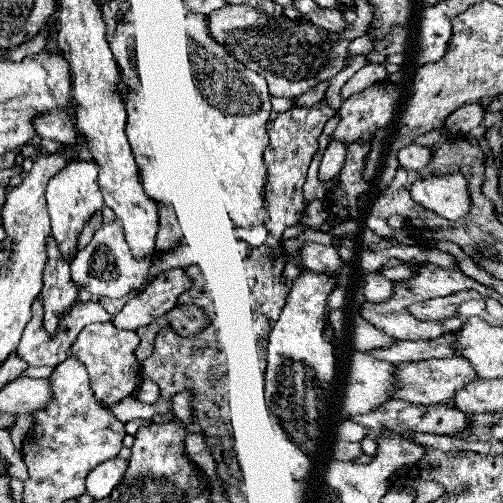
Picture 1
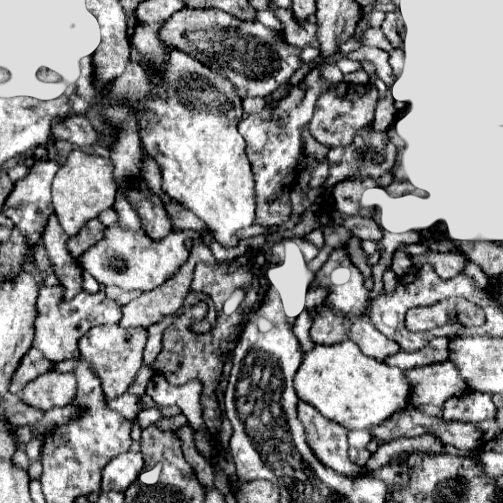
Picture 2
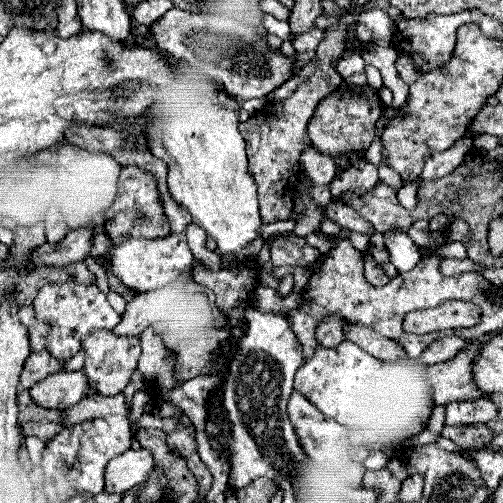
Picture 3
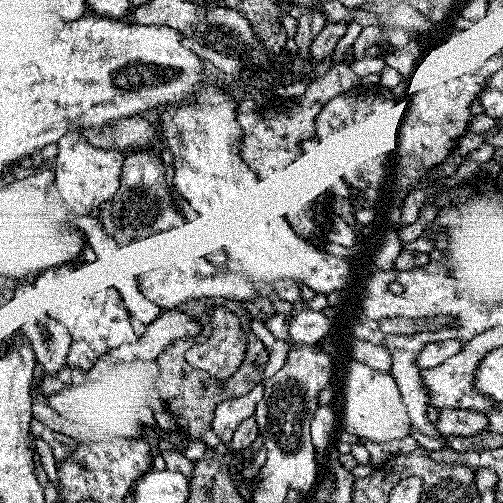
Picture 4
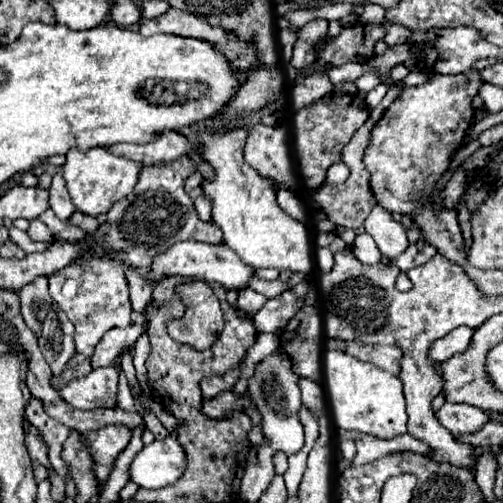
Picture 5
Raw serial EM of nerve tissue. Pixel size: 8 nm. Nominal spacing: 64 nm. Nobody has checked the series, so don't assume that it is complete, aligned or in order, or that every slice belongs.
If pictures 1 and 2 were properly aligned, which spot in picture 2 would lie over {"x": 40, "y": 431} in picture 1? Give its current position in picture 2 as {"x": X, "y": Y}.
{"x": 55, "y": 426}

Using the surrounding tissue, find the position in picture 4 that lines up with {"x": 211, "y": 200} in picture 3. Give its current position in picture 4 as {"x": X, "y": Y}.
{"x": 213, "y": 190}

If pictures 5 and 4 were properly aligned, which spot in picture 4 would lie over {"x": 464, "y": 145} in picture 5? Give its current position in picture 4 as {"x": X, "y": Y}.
{"x": 465, "y": 155}

